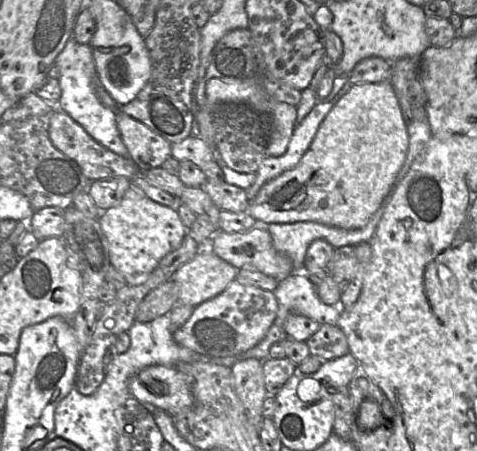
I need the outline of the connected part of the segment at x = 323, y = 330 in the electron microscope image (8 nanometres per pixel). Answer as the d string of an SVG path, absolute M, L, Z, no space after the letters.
M322 324L306 343L310 355L332 360L350 353L347 338L338 325Z

